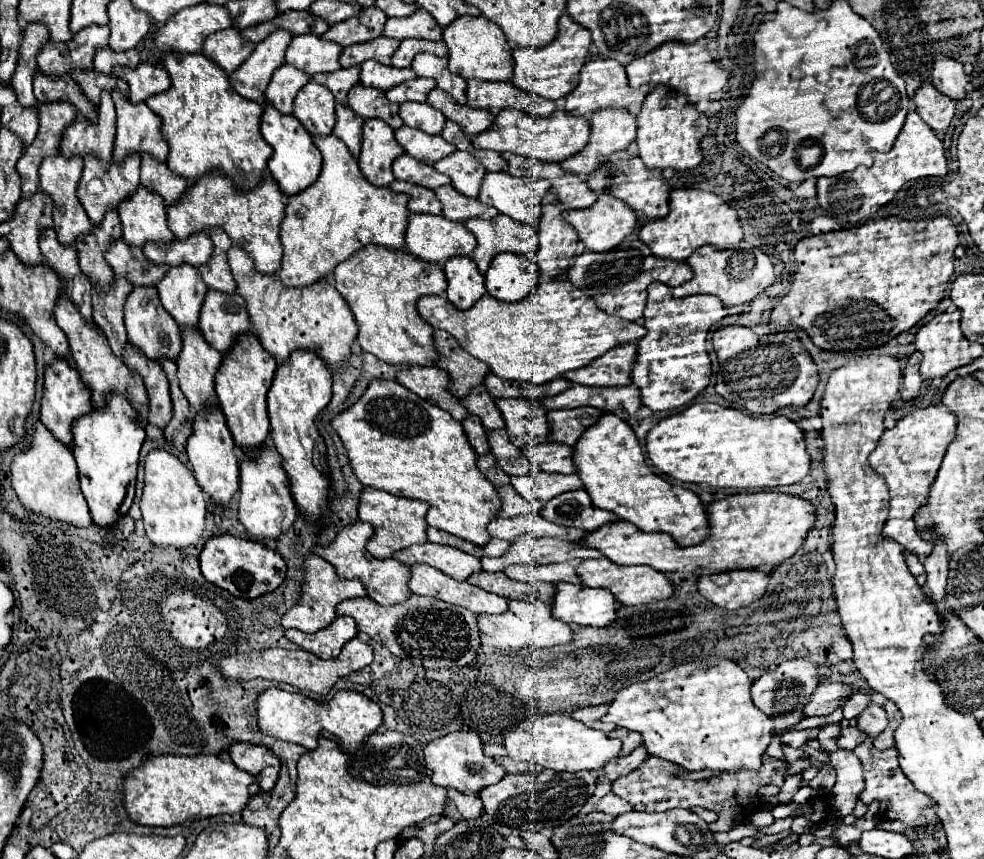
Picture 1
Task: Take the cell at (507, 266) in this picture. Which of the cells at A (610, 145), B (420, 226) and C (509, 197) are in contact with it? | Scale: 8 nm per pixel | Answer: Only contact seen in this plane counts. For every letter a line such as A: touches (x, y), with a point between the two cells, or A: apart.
A: apart
B: apart
C: apart

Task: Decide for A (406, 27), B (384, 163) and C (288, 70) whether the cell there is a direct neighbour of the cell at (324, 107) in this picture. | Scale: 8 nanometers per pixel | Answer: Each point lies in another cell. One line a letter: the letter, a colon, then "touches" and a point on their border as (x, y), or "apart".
A: apart
B: apart
C: touches (297, 94)

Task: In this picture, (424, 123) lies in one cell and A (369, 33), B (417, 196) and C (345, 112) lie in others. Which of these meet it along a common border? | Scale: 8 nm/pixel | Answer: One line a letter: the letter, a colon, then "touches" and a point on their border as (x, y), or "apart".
A: apart
B: apart
C: apart

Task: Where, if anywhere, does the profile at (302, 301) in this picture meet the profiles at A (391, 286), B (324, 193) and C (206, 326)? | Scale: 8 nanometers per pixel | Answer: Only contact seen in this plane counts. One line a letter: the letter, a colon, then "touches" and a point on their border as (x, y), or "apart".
A: touches (348, 305)
B: touches (299, 286)
C: touches (246, 309)

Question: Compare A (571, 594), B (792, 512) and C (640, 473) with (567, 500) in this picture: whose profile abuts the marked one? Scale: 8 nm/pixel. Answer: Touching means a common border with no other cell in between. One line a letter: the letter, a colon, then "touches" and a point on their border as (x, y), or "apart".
A: apart
B: touches (602, 525)
C: touches (599, 507)

